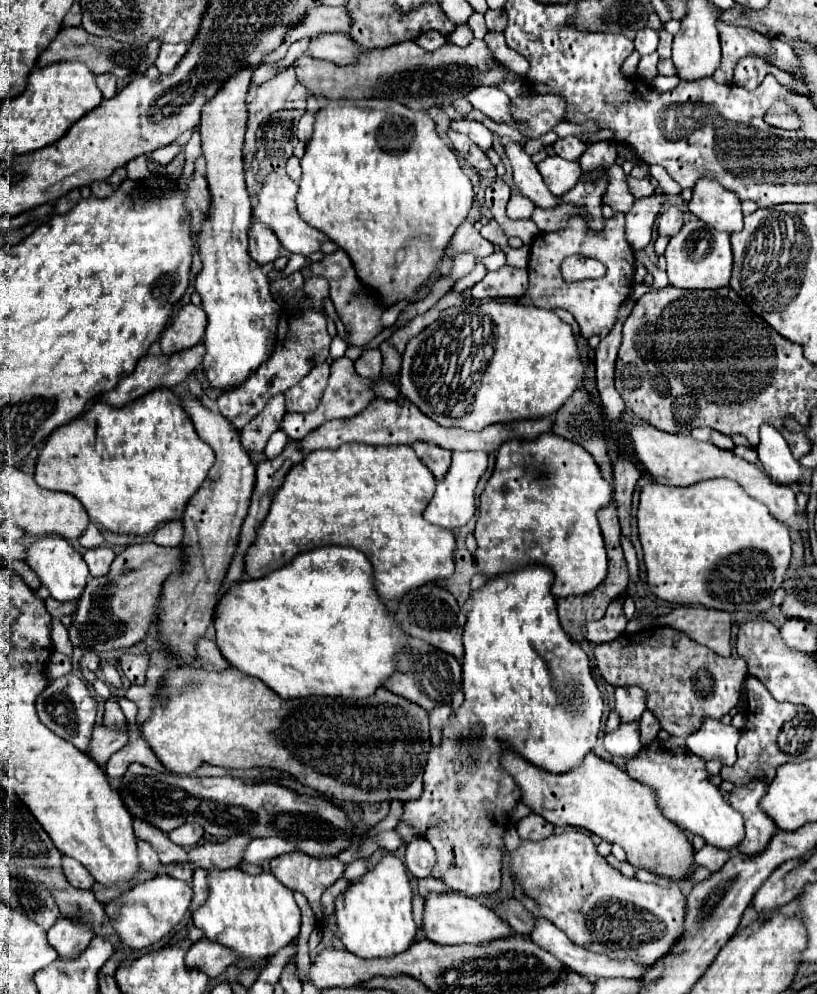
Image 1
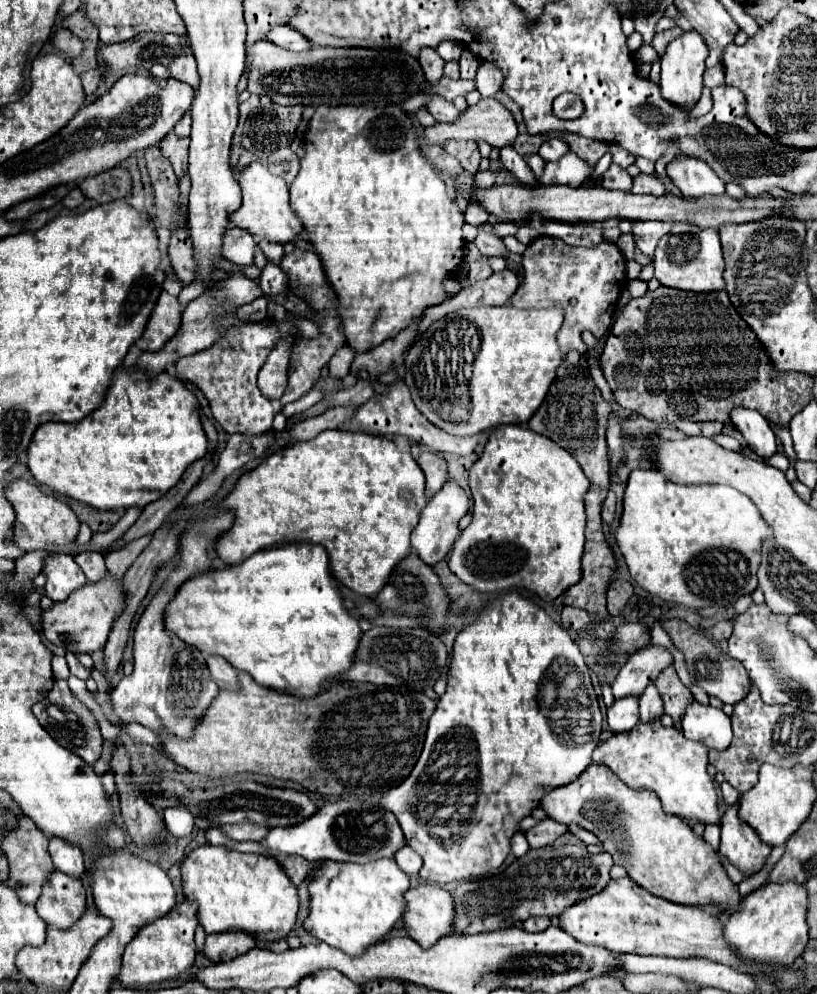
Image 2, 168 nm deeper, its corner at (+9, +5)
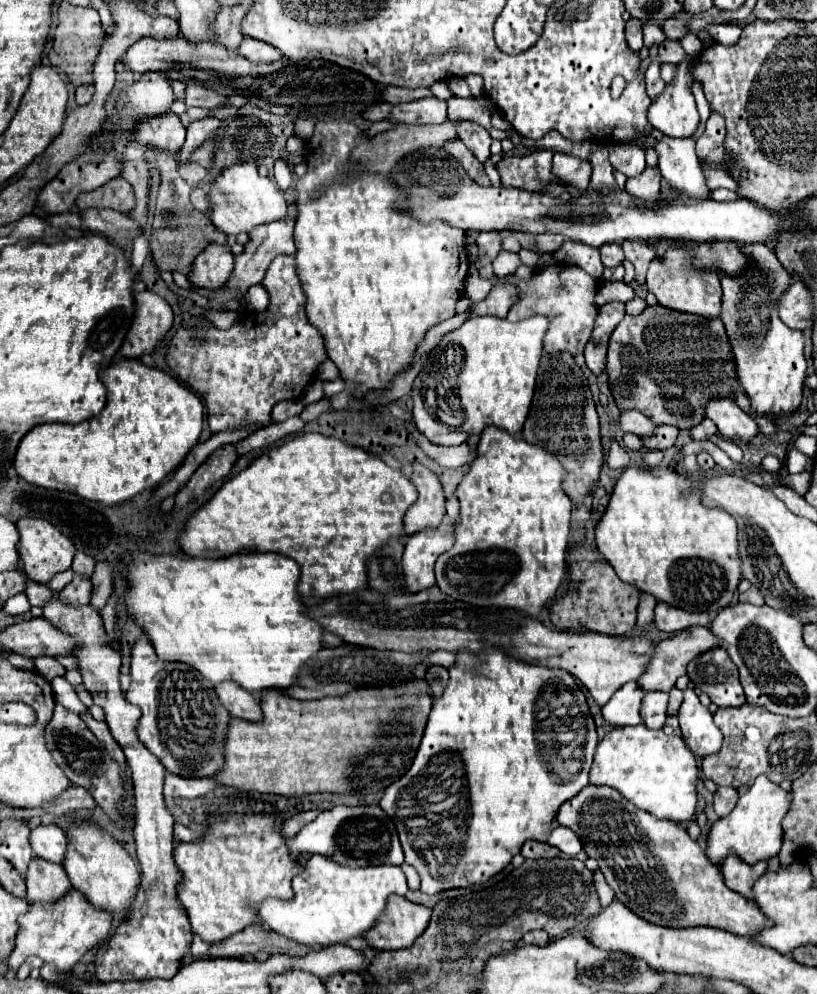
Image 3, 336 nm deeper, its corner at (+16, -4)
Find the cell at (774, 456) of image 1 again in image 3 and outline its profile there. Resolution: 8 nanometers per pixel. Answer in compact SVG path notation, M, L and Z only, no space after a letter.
M712 398L706 404L706 418L710 418L716 426L720 436L728 438L728 440L742 440L742 442L752 442L758 436L758 424L742 410L738 408L738 404L730 398Z

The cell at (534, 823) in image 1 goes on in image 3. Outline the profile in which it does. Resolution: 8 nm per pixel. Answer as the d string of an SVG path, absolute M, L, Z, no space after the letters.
M526 842L522 846L522 852L520 852L524 858L532 858L532 860L538 860L538 858L556 858L560 856L560 850L556 850L554 846L550 844L544 844L544 842Z

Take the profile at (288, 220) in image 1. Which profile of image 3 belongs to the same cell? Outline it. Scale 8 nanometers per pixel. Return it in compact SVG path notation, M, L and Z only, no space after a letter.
M238 162L224 168L210 184L208 196L212 198L212 210L210 210L212 224L218 230L234 236L238 236L240 232L250 234L256 226L280 220L288 214L286 196L270 178L264 178L258 174L258 168L254 162Z

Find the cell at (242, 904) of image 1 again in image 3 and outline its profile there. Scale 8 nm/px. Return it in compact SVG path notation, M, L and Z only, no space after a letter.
M236 814L236 816L210 816L208 826L198 842L180 842L174 848L174 858L180 868L180 902L184 902L186 914L190 918L192 932L198 934L204 942L222 942L232 934L244 930L250 924L258 924L256 910L246 902L260 902L264 898L282 898L290 900L292 878L304 870L304 866L292 858L286 840L282 836L284 818L272 814Z

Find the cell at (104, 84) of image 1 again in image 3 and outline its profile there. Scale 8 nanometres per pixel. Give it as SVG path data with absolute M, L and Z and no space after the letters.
M92 84L78 86L78 90L76 90L76 102L78 102L78 106L88 104L92 100L92 96L94 96L94 86Z

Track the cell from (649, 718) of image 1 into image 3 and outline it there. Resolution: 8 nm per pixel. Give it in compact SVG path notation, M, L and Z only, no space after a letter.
M646 692L644 704L642 704L642 718L646 726L660 730L666 722L666 710L668 710L666 692Z

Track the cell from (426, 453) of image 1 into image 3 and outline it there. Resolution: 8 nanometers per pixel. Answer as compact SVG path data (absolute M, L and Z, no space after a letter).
M414 464L410 480L418 490L418 500L408 508L404 518L406 536L416 534L416 530L428 530L428 526L438 526L446 516L444 492L436 474L422 464Z

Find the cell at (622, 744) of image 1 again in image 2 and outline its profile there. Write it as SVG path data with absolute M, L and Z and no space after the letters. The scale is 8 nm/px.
M625 697L613 703L613 707L607 711L607 725L611 733L629 733L639 723L639 707L637 697Z

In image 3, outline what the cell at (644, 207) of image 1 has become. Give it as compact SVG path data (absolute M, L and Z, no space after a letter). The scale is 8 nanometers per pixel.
M646 168L644 174L628 178L626 192L634 198L642 198L642 200L650 202L660 194L660 182L662 182L662 176L660 176L658 168Z

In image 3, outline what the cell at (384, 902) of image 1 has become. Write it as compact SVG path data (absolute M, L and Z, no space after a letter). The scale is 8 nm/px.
M312 856L306 868L294 878L294 898L264 898L256 904L260 922L270 930L296 940L300 944L344 944L348 938L356 938L376 924L376 918L386 906L390 894L406 894L406 878L400 866L370 866L350 868L330 862L324 856Z

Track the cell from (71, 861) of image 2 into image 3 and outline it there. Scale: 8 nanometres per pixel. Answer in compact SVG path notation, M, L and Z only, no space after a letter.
M40 824L30 830L30 846L36 856L62 864L64 852L66 852L66 834L56 824Z

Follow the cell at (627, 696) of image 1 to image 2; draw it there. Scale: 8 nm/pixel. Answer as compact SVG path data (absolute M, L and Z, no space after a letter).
M645 647L643 651L637 651L619 671L617 679L613 681L611 689L615 699L635 695L639 697L643 689L647 689L649 683L657 679L657 675L673 663L671 653L665 647Z

